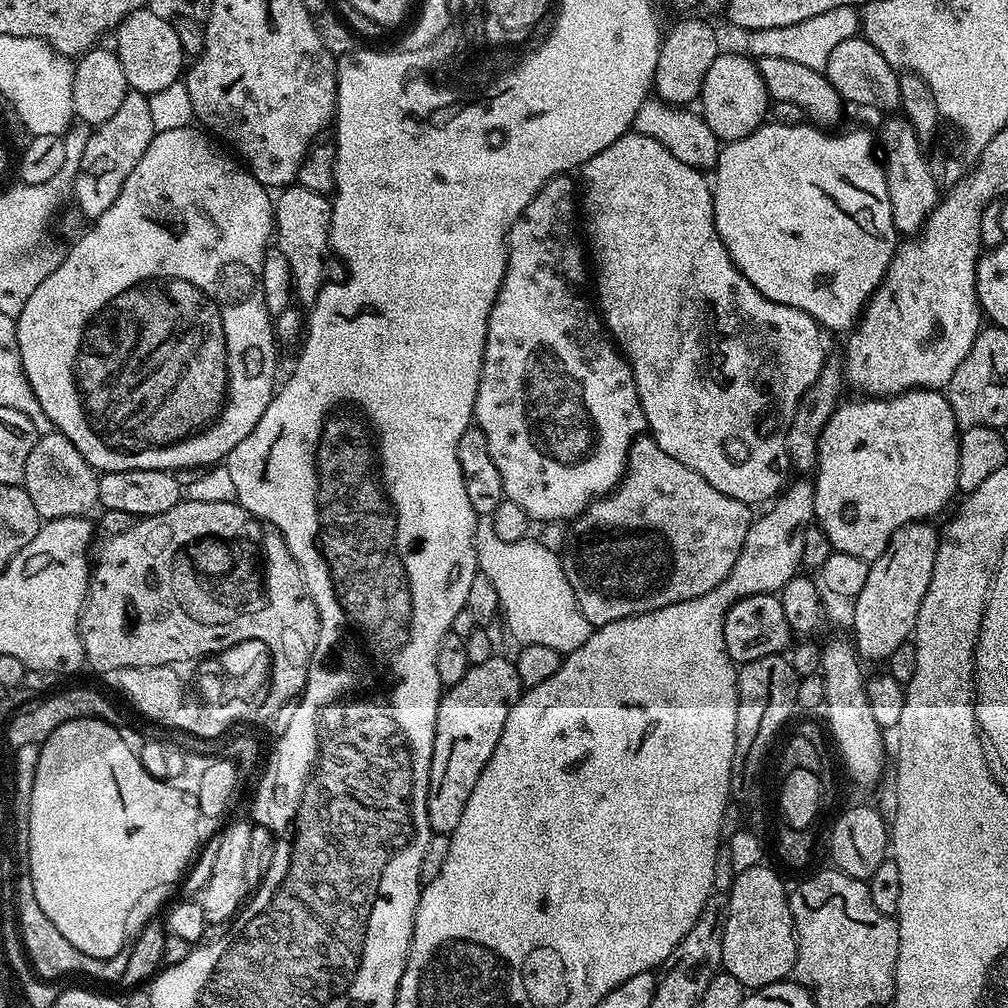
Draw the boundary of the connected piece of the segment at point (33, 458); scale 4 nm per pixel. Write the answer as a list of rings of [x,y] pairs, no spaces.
[[[53,430],[50,434],[37,439],[34,450],[30,450],[30,458],[26,458],[26,474],[23,487],[26,494],[34,501],[34,510],[38,510],[41,521],[54,518],[70,518],[71,516],[88,516],[91,508],[98,504],[98,482],[100,476],[78,454],[74,442],[61,432]]]

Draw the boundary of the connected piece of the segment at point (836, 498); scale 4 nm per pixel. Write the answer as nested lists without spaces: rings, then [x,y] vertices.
[[[911,388],[909,392],[901,392],[899,396],[887,398],[856,398],[853,404],[841,403],[836,413],[826,422],[820,435],[820,453],[816,459],[818,467],[814,472],[816,493],[814,494],[814,520],[819,528],[824,531],[826,538],[832,543],[835,551],[850,554],[854,558],[862,558],[869,562],[877,560],[886,550],[890,538],[902,526],[927,521],[928,516],[936,516],[952,500],[952,495],[958,492],[958,446],[960,445],[960,432],[954,418],[954,410],[950,406],[947,395],[934,388]]]

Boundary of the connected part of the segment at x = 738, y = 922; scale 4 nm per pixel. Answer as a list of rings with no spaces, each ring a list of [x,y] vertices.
[[[767,863],[750,866],[750,870],[742,870],[731,877],[732,889],[727,889],[728,913],[724,915],[724,933],[722,934],[723,971],[734,974],[745,989],[755,990],[771,984],[787,981],[793,975],[796,966],[796,927],[792,911],[788,905],[789,889],[784,889],[780,876]]]

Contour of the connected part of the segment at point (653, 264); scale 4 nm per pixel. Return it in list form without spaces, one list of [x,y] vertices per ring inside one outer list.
[[[630,130],[622,138],[618,138],[618,142],[614,142],[610,146],[606,146],[606,150],[602,150],[602,154],[594,154],[594,158],[590,158],[590,162],[585,164],[582,169],[584,175],[584,188],[582,184],[582,212],[588,215],[588,221],[583,221],[582,228],[588,231],[588,240],[592,243],[592,252],[590,248],[590,260],[596,263],[596,276],[594,272],[594,284],[596,280],[596,296],[598,301],[599,311],[602,313],[605,329],[610,333],[613,341],[618,345],[623,357],[627,360],[632,368],[632,377],[634,378],[634,386],[638,390],[638,398],[640,405],[644,411],[644,422],[647,431],[650,433],[654,442],[658,442],[658,446],[662,446],[662,450],[666,450],[666,454],[670,454],[670,458],[678,458],[678,462],[682,462],[682,466],[690,466],[690,470],[694,470],[698,474],[702,474],[702,478],[706,478],[706,482],[710,482],[710,486],[714,486],[718,490],[722,490],[722,494],[730,494],[730,498],[738,498],[742,502],[746,502],[750,506],[756,506],[758,502],[766,500],[771,501],[781,489],[785,487],[786,481],[790,476],[790,465],[788,463],[788,451],[786,450],[786,430],[788,423],[792,421],[792,415],[796,409],[797,404],[806,394],[806,390],[818,378],[818,374],[825,371],[826,364],[824,364],[824,336],[816,319],[810,314],[806,314],[797,308],[790,306],[782,306],[778,302],[774,302],[770,298],[766,298],[750,283],[747,278],[734,266],[734,262],[730,258],[730,254],[726,250],[726,246],[722,242],[722,238],[716,229],[714,223],[714,202],[712,201],[712,190],[710,187],[710,180],[701,169],[691,168],[686,166],[686,162],[678,162],[678,158],[674,158],[674,154],[670,154],[670,150],[666,146],[662,146],[662,142],[658,142],[654,138],[650,138],[647,132],[638,132]]]

